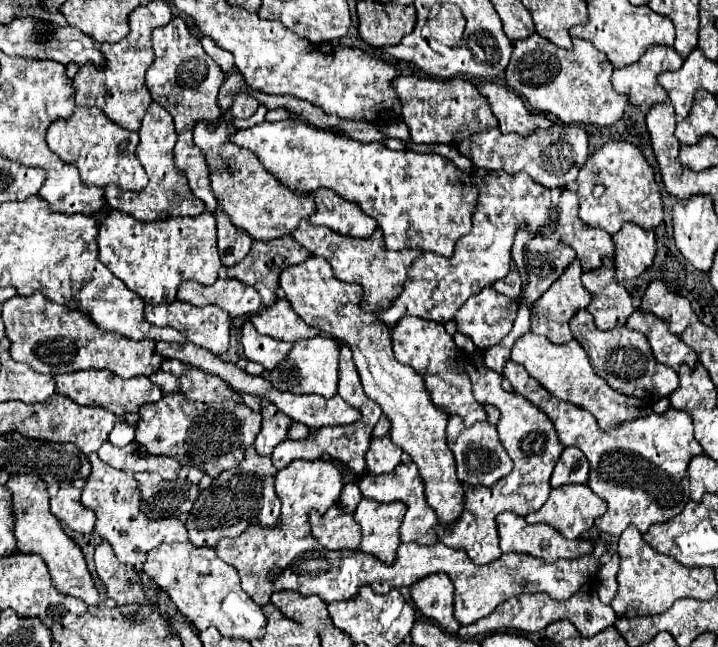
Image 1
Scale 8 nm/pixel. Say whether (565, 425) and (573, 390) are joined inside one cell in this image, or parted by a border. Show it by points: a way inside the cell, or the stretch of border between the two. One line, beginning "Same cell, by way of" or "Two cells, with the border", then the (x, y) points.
Two cells, with the border (524, 368), (531, 378), (537, 380), (555, 398), (570, 402), (590, 412), (602, 429), (618, 426), (622, 422)

